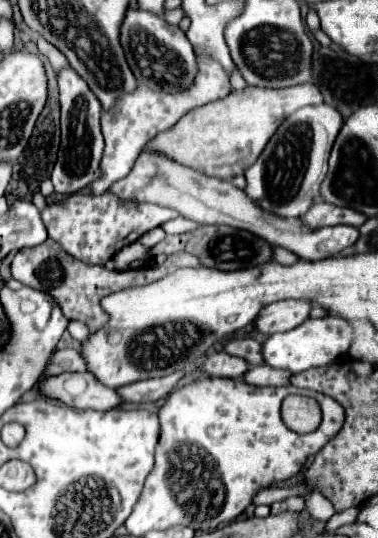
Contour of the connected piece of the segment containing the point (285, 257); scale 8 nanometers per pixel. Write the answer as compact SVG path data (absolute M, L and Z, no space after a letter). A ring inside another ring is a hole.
M273 247L273 259L279 261L279 263L283 263L283 265L291 265L291 263L295 263L299 257L295 257L295 255L293 255L291 251L287 251L287 249Z

